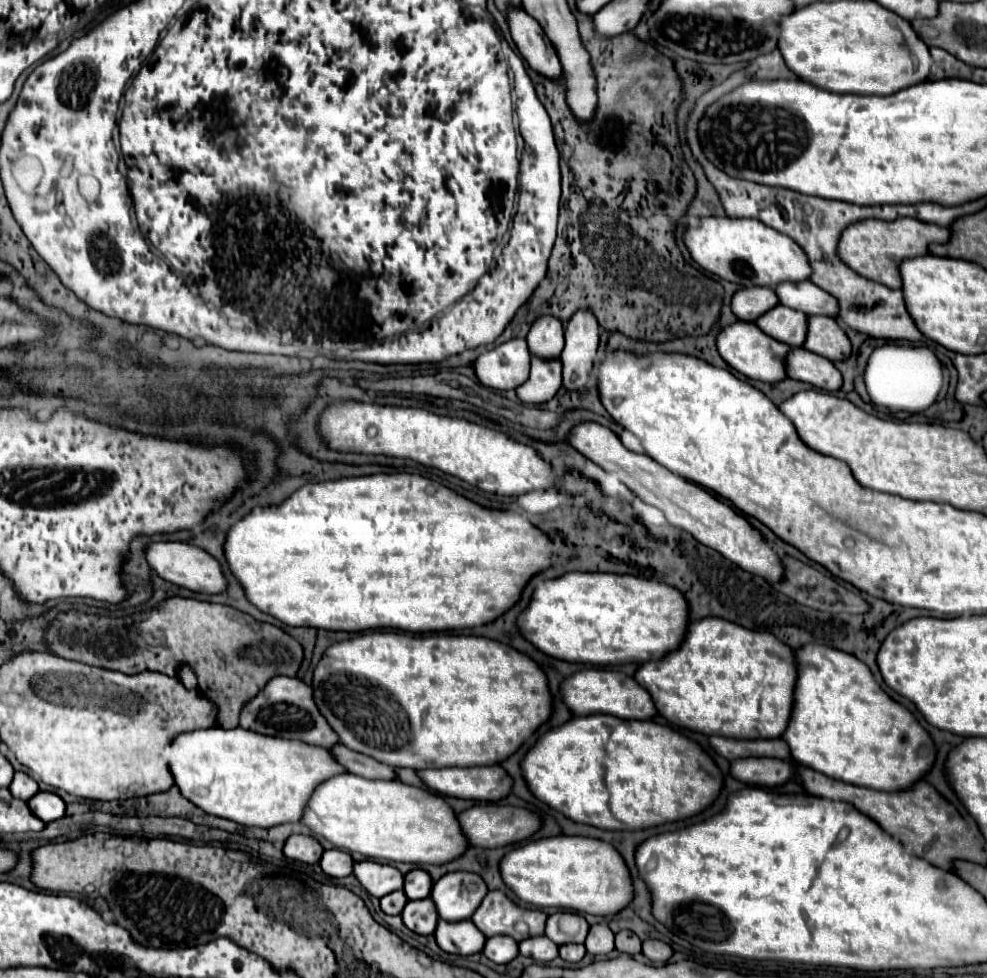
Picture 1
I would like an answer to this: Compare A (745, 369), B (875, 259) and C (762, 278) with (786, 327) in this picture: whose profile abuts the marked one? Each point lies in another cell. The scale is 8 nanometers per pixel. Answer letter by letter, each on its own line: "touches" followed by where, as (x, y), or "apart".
A: touches (771, 336)
B: apart
C: apart

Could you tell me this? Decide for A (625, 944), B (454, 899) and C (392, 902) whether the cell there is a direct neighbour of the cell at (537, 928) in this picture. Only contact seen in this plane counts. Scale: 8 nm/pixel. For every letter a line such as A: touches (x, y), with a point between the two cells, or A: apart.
A: apart
B: touches (478, 905)
C: apart

